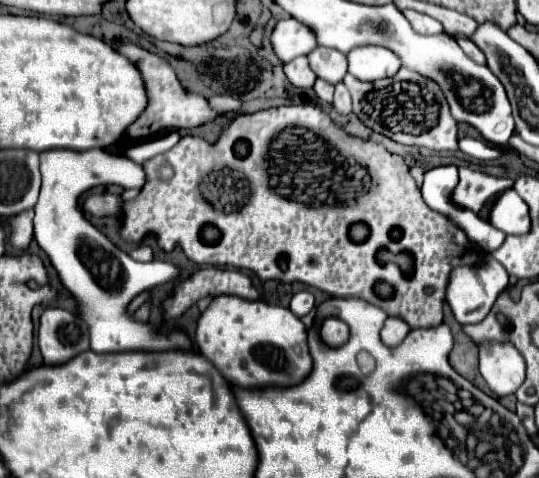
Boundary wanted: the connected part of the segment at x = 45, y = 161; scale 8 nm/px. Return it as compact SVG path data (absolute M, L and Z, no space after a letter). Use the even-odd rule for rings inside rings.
M51 149L41 153L41 175L43 175L43 185L39 193L39 201L35 205L35 241L39 247L47 253L51 265L55 267L63 287L73 295L77 301L77 315L87 323L89 327L89 337L91 337L91 351L95 353L123 353L123 351L169 351L173 349L183 349L183 351L193 351L191 339L181 333L161 333L155 325L141 323L137 321L129 311L129 303L137 293L148 290L161 283L177 279L181 269L173 263L167 261L151 261L151 263L139 263L133 261L127 253L117 249L101 231L97 231L87 219L83 219L83 211L79 209L79 195L89 191L91 187L103 185L103 183L119 183L121 187L137 187L141 189L145 183L145 173L143 167L137 163L131 163L127 157L119 157L113 153L107 153L105 149L87 149L87 151L73 151L73 149Z

